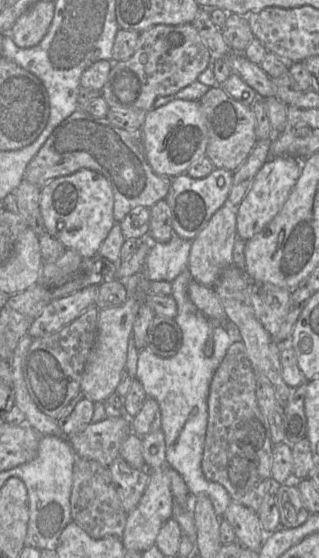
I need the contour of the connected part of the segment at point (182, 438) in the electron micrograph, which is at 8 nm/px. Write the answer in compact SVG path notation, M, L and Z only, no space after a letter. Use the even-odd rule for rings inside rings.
M185 269L171 282L171 296L177 303L177 315L174 319L182 331L180 350L169 358L157 356L148 348L140 350L135 379L143 385L147 397L153 398L159 404L167 465L183 477L191 495L209 497L215 513L223 519L232 499L224 486L205 477L202 460L208 425L210 384L233 342L223 326L211 325L208 318L191 301L188 295L190 281L192 281L190 272ZM209 338L212 338L214 343L211 357L207 357L204 353Z

